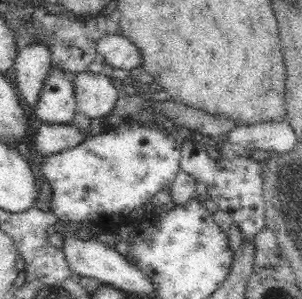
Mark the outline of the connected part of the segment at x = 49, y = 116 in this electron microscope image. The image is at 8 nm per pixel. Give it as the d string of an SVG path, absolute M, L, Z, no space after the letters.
M60 67L49 70L35 104L36 116L42 123L73 122L77 111L73 77L71 73L60 71Z

